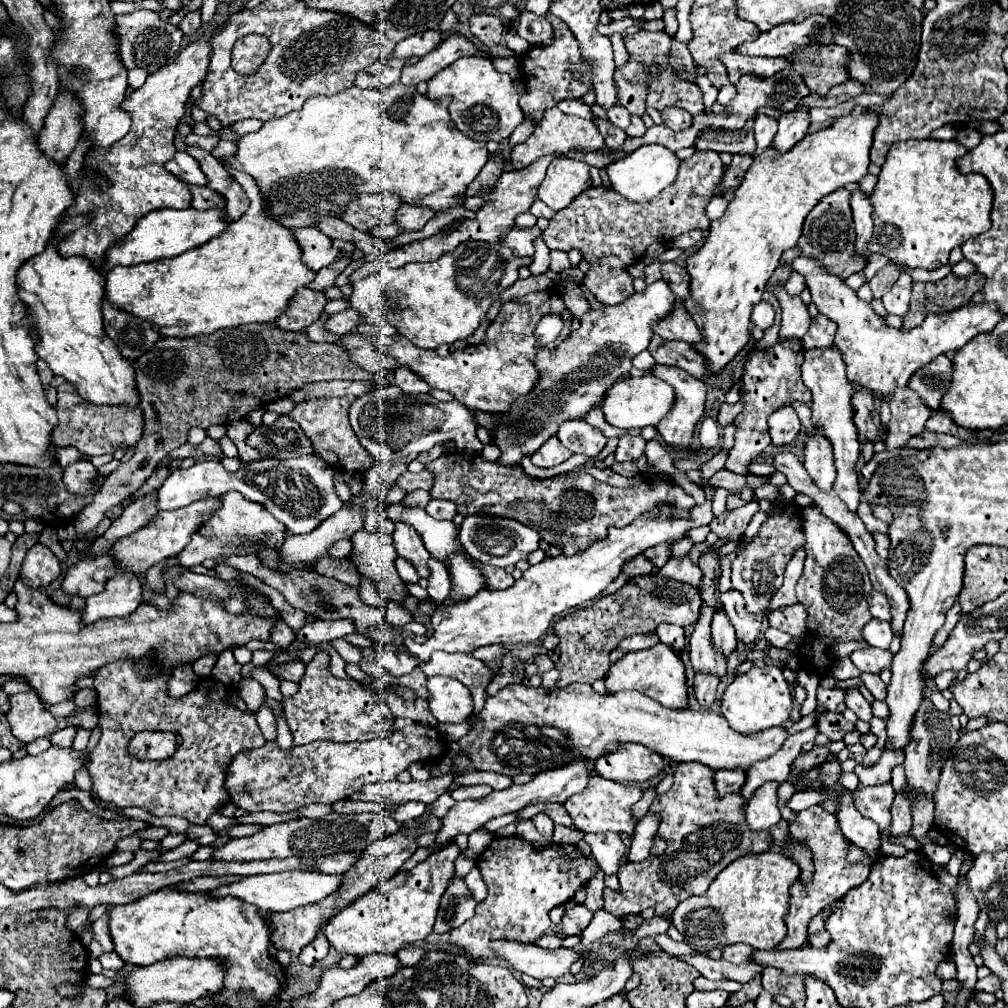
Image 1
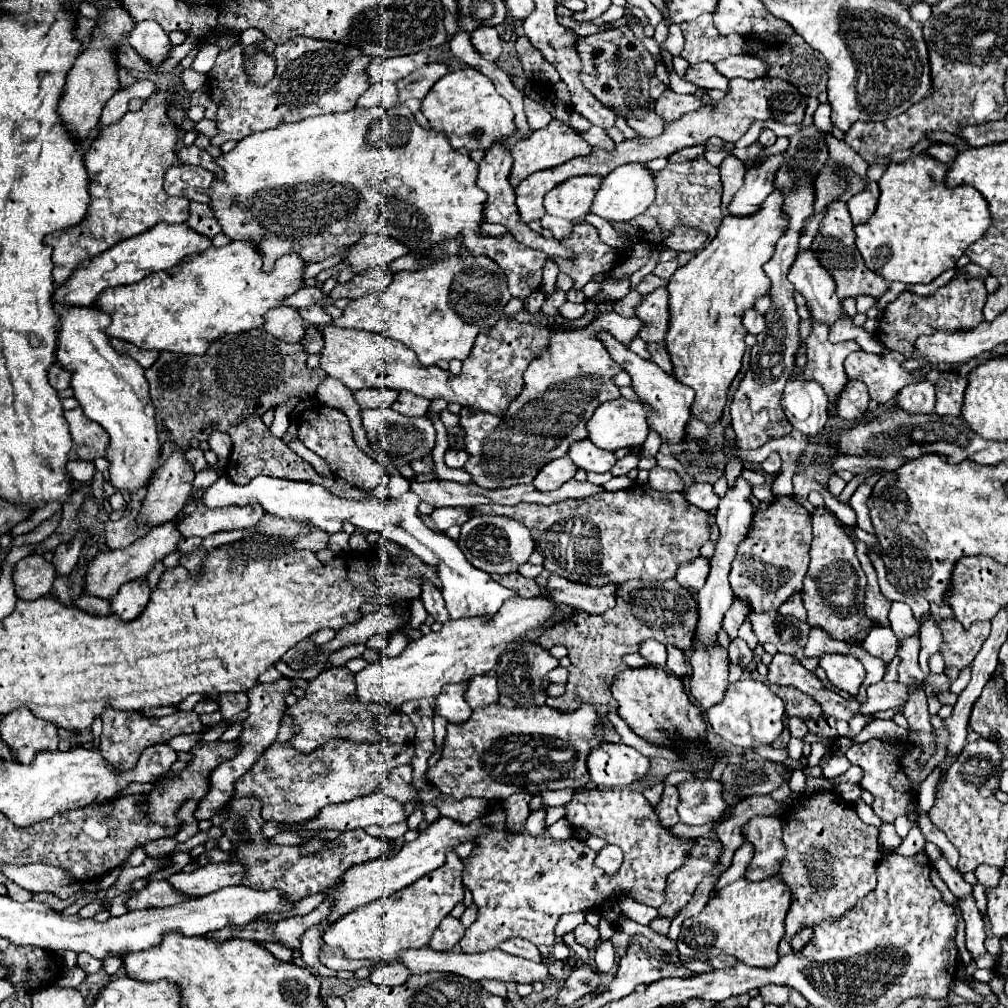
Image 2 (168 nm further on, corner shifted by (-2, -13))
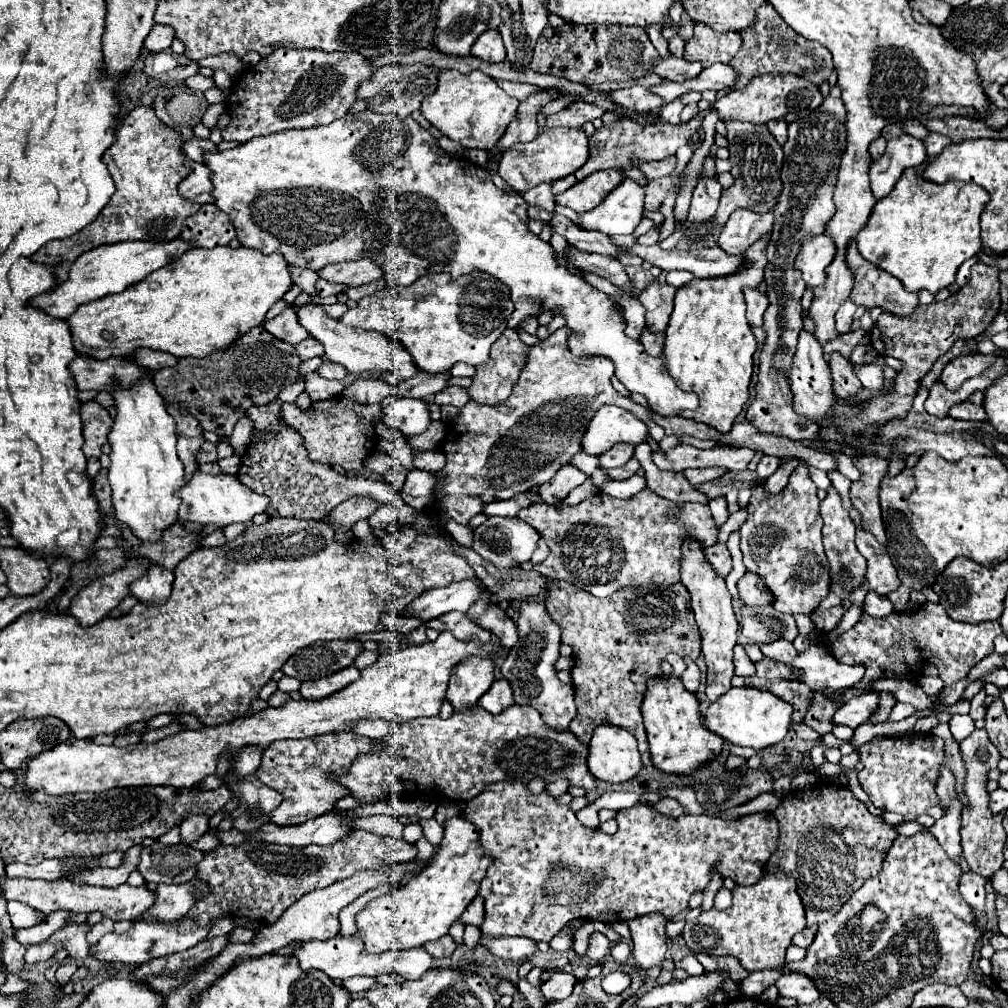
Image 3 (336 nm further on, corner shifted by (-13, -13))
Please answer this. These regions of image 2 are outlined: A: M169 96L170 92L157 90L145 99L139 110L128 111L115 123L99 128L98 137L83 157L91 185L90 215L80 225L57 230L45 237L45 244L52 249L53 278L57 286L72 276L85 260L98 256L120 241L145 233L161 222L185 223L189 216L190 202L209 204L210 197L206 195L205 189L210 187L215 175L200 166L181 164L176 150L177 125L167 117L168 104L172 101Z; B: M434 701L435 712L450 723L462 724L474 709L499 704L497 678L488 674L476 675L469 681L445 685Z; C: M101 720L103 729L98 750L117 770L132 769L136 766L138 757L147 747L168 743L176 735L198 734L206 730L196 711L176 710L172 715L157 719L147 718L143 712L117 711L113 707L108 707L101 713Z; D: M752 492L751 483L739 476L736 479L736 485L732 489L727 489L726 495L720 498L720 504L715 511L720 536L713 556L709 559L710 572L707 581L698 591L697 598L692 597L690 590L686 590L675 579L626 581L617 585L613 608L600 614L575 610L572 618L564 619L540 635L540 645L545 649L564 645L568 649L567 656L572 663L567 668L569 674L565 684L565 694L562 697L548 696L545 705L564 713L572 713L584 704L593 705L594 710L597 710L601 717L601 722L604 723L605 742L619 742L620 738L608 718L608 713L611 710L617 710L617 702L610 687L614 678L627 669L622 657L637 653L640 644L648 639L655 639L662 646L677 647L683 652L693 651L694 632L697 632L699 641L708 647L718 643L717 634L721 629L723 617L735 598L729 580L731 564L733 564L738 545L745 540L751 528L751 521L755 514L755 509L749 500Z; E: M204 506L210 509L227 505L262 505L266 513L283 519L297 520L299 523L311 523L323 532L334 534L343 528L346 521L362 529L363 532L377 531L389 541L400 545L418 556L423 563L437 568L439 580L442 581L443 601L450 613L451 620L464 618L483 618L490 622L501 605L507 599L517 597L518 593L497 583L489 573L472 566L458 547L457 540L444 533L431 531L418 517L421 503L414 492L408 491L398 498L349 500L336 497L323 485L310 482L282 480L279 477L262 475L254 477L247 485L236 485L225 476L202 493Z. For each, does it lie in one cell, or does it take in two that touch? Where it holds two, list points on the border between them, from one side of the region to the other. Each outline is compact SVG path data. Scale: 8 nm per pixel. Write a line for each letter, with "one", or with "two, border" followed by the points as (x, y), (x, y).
A: two, border (181, 164), (172, 166), (165, 173), (162, 187), (169, 194), (184, 196), (191, 201)
B: two, border (468, 681), (464, 698), (472, 710)
C: one
D: two, border (697, 598), (698, 620), (696, 631)
E: one

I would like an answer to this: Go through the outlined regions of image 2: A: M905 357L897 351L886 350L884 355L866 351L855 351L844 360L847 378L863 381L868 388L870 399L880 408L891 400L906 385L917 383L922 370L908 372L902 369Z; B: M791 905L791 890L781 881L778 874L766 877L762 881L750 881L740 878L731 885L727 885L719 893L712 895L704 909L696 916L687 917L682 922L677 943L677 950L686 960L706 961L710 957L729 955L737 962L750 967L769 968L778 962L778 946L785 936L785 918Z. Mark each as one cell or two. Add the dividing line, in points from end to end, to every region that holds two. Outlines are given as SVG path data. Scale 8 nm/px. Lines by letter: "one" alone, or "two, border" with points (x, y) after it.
A: one
B: one

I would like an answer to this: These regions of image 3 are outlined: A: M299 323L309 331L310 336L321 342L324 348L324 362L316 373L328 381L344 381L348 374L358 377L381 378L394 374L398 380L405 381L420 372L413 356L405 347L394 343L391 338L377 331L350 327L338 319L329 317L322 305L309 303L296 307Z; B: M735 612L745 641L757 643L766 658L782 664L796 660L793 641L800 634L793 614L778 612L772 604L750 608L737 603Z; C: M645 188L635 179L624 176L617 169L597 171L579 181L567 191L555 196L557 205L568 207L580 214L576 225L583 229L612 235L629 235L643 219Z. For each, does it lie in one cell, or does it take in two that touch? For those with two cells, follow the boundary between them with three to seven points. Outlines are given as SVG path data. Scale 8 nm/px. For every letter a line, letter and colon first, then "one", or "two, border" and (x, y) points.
A: two, border (324, 358), (326, 357), (333, 363), (340, 364), (348, 373)
B: two, border (792, 642), (786, 639), (777, 639), (760, 646)
C: two, border (624, 176), (595, 206), (580, 214)

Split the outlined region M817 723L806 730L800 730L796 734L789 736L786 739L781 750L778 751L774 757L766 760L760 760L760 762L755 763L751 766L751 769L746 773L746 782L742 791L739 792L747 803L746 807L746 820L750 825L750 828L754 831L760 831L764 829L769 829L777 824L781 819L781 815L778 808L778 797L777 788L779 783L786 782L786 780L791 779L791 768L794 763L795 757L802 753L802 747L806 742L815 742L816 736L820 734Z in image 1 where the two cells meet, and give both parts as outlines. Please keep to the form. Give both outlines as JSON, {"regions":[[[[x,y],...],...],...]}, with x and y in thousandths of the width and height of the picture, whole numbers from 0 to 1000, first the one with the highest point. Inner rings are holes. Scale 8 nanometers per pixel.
{"regions":[[[[811,717],[800,724],[794,724],[790,728],[780,733],[775,744],[768,751],[760,754],[754,754],[745,760],[740,767],[740,776],[736,785],[733,786],[740,797],[744,795],[744,791],[753,780],[760,776],[770,775],[770,777],[780,776],[785,773],[785,762],[789,751],[796,747],[796,741],[800,736],[809,736],[810,730],[813,728]]],[[[770,775],[760,776],[753,780],[740,801],[740,813],[748,824],[763,822],[775,813],[772,802]]]]}

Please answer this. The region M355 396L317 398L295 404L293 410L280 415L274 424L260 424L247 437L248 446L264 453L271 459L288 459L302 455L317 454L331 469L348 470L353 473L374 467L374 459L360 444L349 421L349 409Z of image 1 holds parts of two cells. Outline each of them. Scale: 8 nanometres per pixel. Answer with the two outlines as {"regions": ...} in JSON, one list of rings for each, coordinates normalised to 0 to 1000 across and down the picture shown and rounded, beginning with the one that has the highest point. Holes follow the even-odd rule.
{"regions":[[[[352,393],[314,395],[293,401],[291,407],[283,412],[297,421],[303,433],[310,437],[313,450],[321,455],[322,459],[327,460],[328,465],[345,466],[355,470],[360,465],[369,465],[372,457],[365,446],[357,440],[347,422],[346,406],[350,397],[353,397]]],[[[278,412],[270,422],[254,423],[246,432],[245,440],[269,455],[313,450],[310,437],[303,433],[295,419],[284,412]]]]}

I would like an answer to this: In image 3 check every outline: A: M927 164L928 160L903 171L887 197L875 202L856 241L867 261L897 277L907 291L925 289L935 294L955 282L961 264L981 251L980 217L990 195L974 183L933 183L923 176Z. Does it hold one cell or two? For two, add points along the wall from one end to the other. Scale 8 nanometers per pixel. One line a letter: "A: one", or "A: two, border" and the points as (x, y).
A: one

